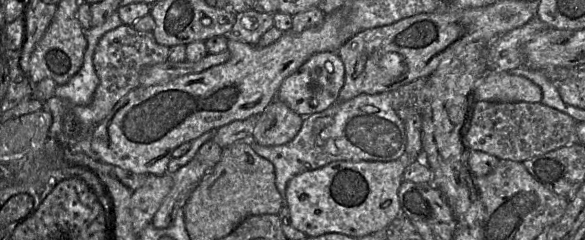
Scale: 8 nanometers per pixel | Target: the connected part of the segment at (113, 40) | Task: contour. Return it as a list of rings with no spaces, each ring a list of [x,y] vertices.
[[[122,24],[108,31],[99,40],[93,56],[93,65],[99,84],[88,105],[76,105],[53,96],[44,103],[52,114],[49,138],[61,148],[71,148],[84,138],[92,136],[94,128],[104,120],[114,106],[130,91],[140,86],[139,76],[145,66],[168,61],[170,48],[156,42],[152,32],[142,32]]]

